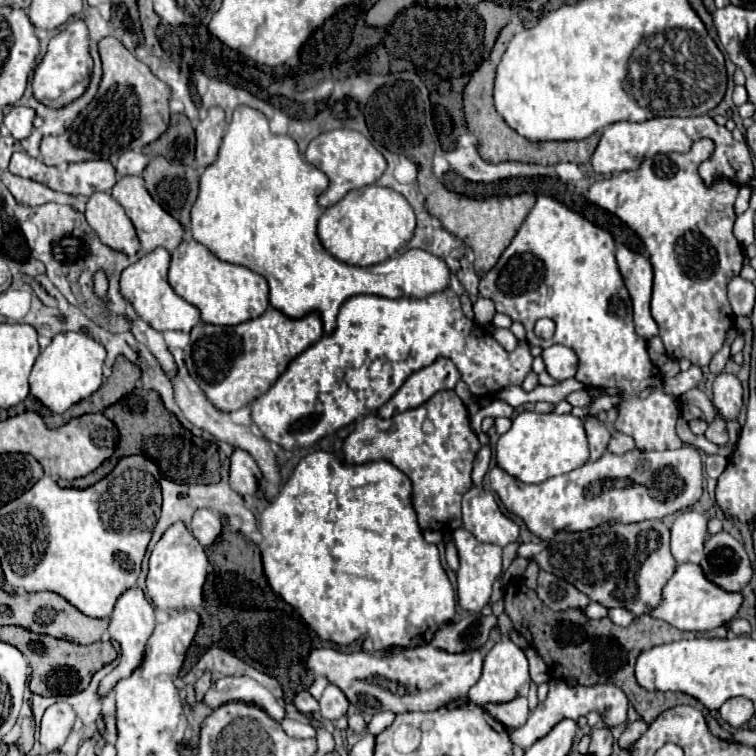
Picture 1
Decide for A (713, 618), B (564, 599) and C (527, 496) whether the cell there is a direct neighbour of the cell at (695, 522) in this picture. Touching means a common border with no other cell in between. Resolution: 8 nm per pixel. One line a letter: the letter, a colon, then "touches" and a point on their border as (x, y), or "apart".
A: touches (688, 562)
B: apart
C: touches (683, 510)

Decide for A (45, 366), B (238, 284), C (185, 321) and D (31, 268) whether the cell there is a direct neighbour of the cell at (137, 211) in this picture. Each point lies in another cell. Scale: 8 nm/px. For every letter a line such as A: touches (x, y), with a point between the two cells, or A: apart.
A: apart
B: touches (179, 243)
C: touches (161, 247)
D: apart

